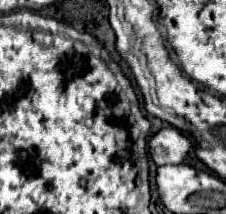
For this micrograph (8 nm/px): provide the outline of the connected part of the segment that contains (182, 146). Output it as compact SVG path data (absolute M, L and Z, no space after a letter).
M170 126L170 128L158 130L148 140L148 146L150 146L150 156L158 166L180 164L190 150L190 140L182 132Z

